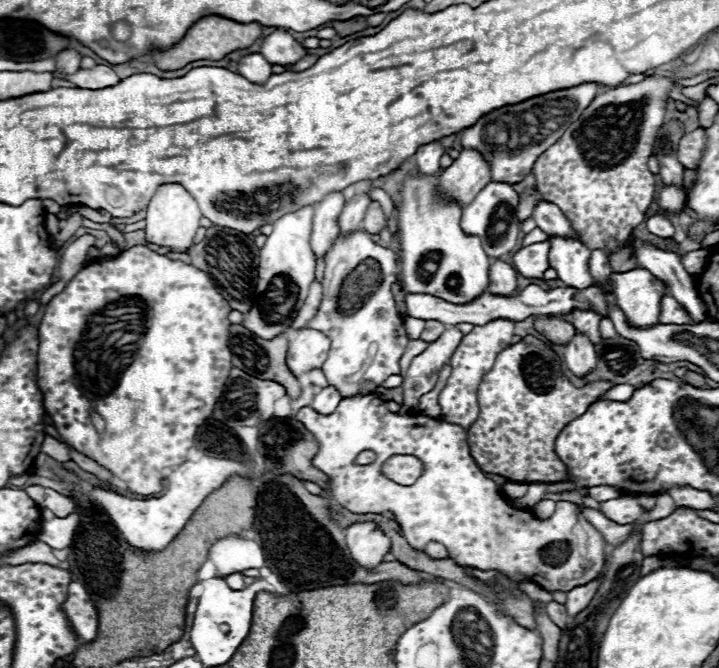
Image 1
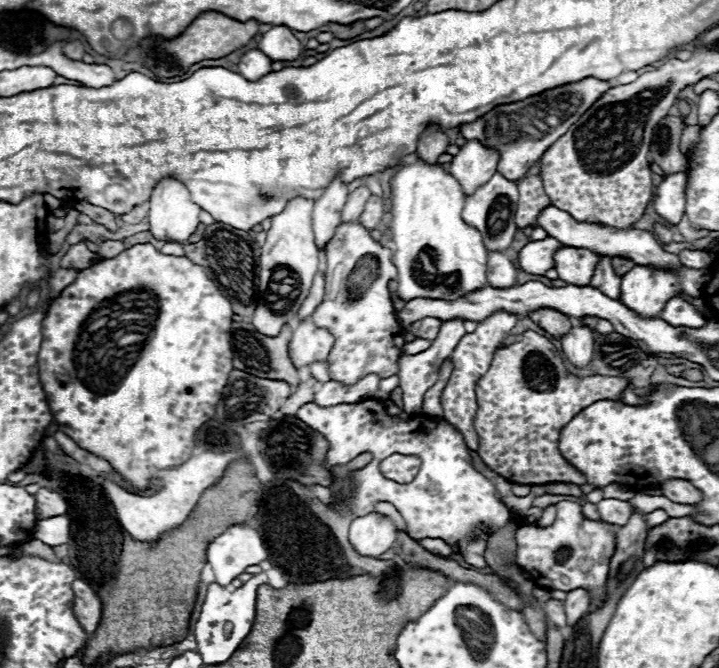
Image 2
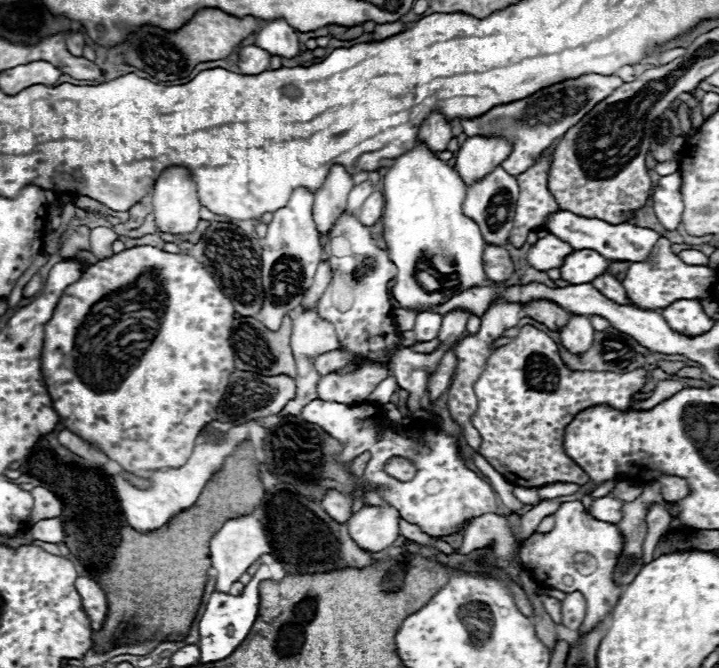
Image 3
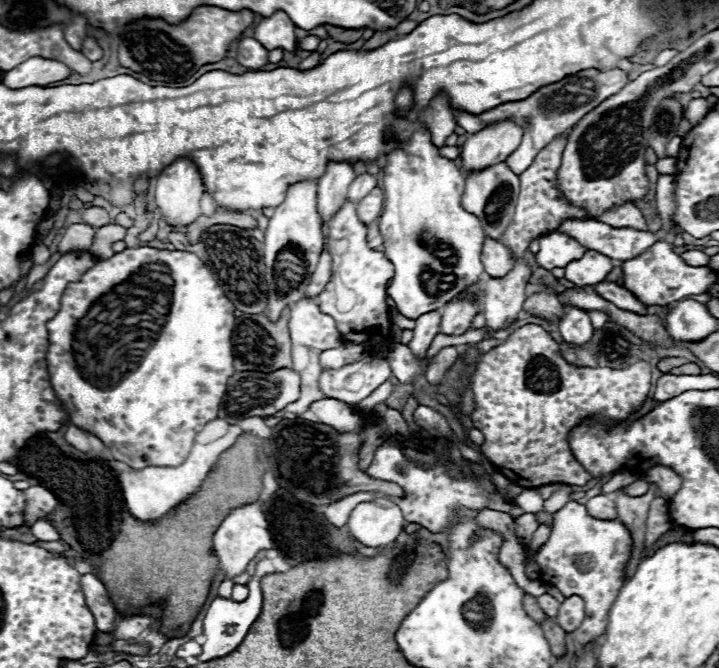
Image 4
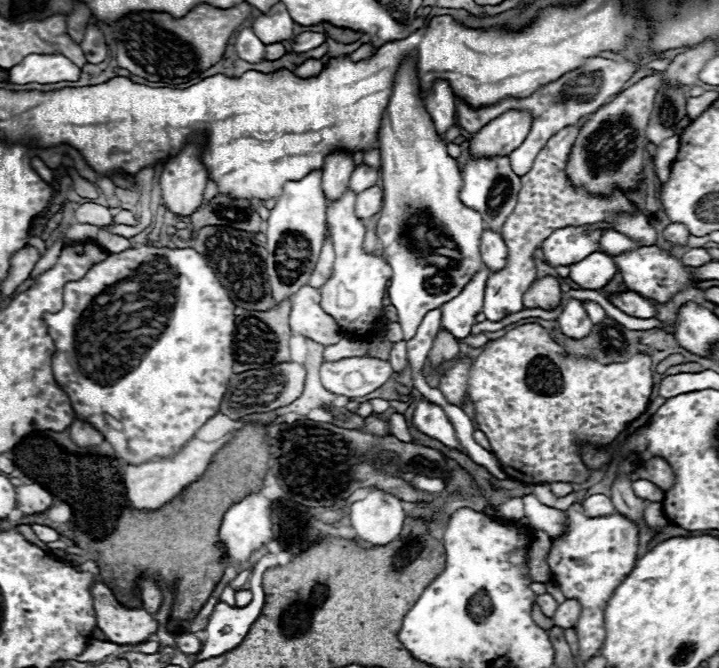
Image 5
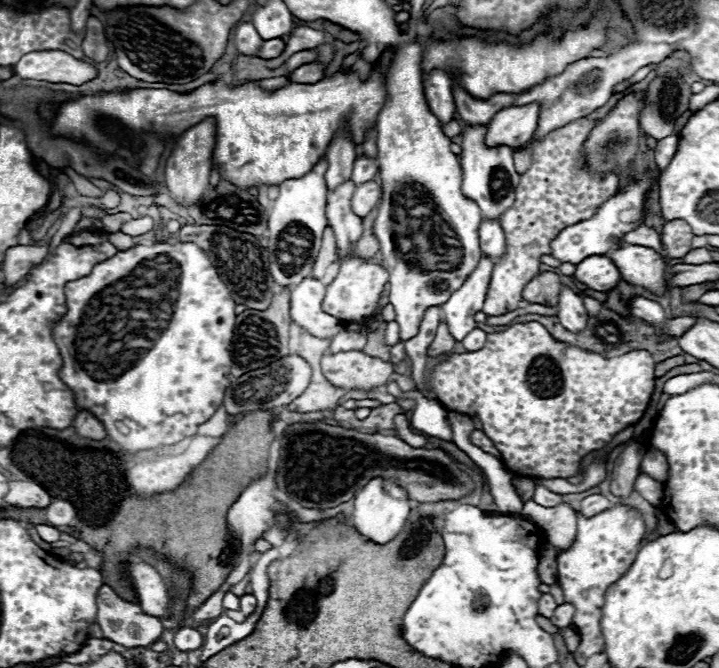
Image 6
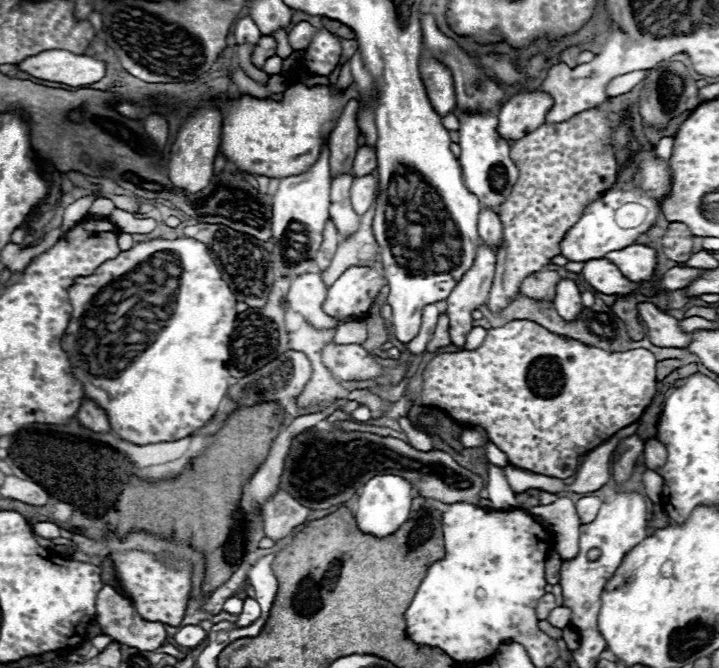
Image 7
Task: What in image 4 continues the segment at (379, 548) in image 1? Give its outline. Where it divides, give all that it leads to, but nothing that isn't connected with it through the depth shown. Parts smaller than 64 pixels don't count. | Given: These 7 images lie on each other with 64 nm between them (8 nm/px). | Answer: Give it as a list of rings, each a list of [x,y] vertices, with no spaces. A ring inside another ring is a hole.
[[[376,496],[370,502],[360,502],[348,518],[352,536],[370,548],[392,544],[402,532],[404,524],[406,520],[402,510],[386,496]]]

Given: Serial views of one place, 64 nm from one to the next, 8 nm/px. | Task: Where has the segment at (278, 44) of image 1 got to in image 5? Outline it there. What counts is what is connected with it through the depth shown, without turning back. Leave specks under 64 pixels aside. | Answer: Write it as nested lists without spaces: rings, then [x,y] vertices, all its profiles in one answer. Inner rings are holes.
[[[282,2],[274,4],[266,14],[258,14],[254,18],[254,34],[262,38],[264,44],[274,42],[290,42],[294,38],[294,20],[290,18],[286,6]]]

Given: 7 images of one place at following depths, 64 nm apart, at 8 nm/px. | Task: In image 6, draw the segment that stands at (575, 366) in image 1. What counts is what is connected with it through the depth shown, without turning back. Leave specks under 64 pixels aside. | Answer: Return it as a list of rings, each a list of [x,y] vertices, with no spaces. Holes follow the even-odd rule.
[[[562,286],[558,296],[558,320],[566,330],[582,330],[586,326],[586,308],[582,304],[582,296],[578,296],[572,288]]]

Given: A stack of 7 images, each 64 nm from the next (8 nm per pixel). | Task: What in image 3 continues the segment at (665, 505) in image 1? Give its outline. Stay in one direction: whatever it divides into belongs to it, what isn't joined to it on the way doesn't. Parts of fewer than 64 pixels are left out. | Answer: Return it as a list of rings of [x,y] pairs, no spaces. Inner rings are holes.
[[[656,504],[650,508],[648,516],[646,516],[646,526],[648,526],[648,534],[646,534],[646,540],[644,540],[644,562],[650,562],[654,556],[654,548],[658,544],[658,540],[668,534],[668,528],[670,528],[670,522],[672,522],[672,516],[670,512],[666,510],[666,506],[662,504]]]

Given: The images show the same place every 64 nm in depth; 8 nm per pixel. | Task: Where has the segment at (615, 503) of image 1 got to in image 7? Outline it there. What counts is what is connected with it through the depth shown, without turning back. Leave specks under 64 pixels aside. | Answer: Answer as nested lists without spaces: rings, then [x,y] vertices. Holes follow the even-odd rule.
[[[586,496],[586,498],[578,500],[576,502],[576,514],[578,514],[580,524],[592,522],[596,518],[600,506],[602,506],[602,500],[600,498],[594,498],[594,496]]]

